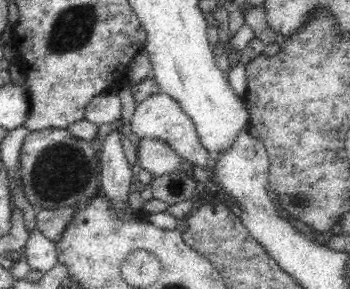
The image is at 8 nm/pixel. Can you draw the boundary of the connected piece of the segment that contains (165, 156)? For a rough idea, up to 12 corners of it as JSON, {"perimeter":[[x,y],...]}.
{"perimeter":[[140,140],[137,159],[154,178],[185,164],[162,140]]}

